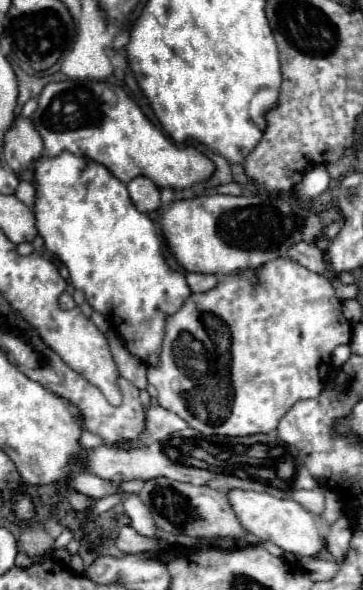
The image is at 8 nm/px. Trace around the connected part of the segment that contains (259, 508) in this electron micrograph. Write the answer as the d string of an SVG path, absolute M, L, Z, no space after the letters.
M242 489L228 491L228 499L230 499L232 507L234 507L234 513L238 515L240 523L246 527L248 533L252 533L252 535L256 535L260 539L268 539L274 545L282 547L284 551L294 553L300 559L316 557L326 545L314 515L310 511L302 509L302 505L298 505L296 501L278 499L278 497L272 497L268 493L242 491Z

